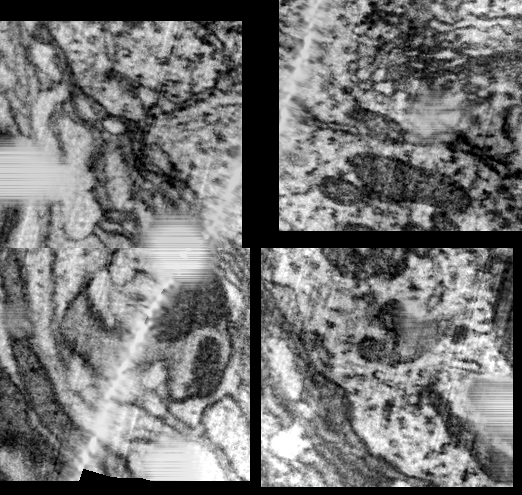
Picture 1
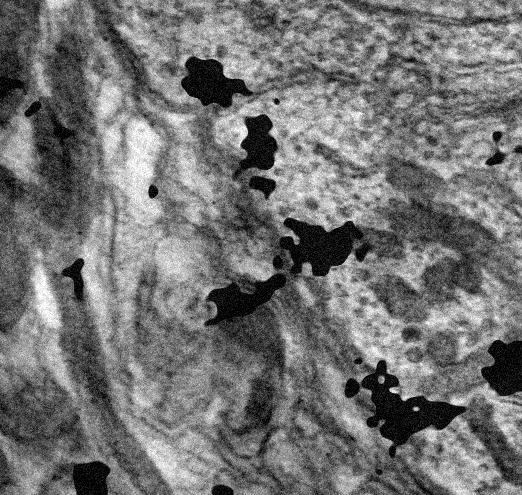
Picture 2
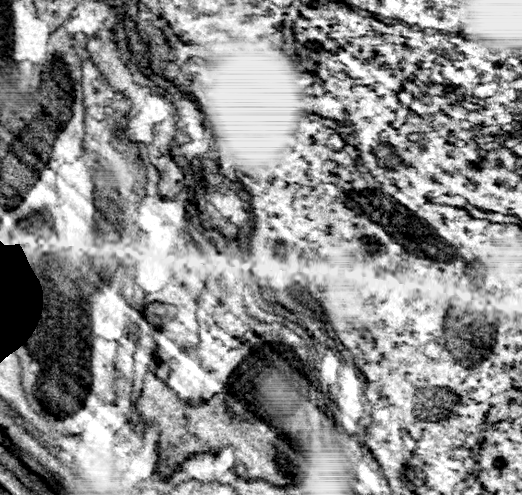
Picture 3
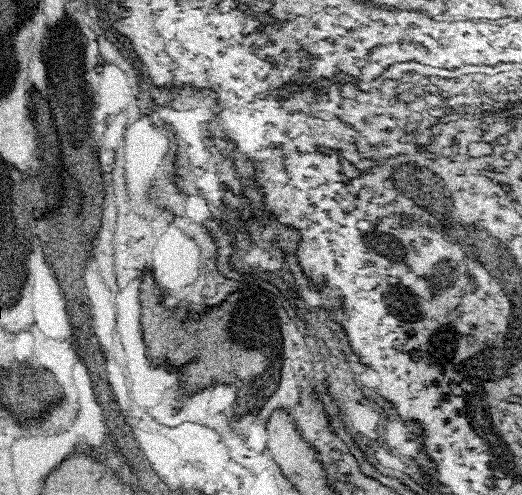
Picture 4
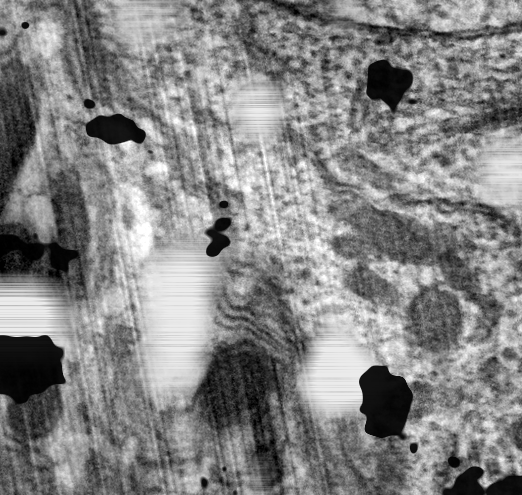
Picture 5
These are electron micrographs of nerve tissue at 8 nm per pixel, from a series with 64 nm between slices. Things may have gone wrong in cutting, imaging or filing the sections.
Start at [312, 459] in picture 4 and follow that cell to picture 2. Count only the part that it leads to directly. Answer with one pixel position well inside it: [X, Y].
[290, 468]

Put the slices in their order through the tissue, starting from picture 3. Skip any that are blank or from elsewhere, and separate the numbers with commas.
3, 5, 1, 2, 4

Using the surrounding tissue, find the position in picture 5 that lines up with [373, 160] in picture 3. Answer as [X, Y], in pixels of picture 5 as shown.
[336, 164]

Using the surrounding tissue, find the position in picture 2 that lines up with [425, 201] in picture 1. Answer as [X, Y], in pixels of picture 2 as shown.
[446, 245]

